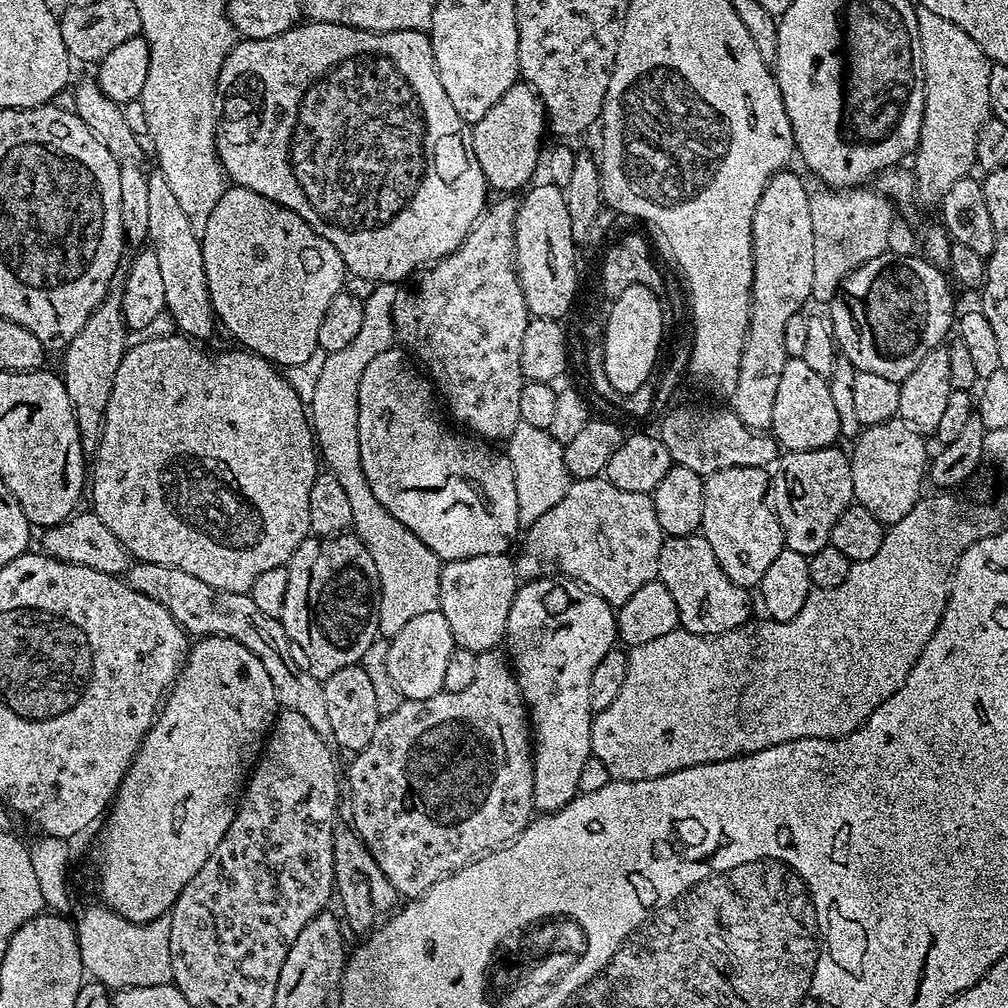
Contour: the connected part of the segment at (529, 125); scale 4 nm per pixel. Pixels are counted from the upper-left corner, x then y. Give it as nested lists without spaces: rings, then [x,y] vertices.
[[[523,82],[510,85],[490,110],[482,114],[480,121],[470,128],[472,159],[482,170],[485,185],[491,191],[493,188],[500,192],[496,194],[512,194],[515,188],[523,189],[533,179],[536,163],[539,160],[541,163],[540,143],[544,140],[544,132],[546,136],[544,104],[536,89]]]

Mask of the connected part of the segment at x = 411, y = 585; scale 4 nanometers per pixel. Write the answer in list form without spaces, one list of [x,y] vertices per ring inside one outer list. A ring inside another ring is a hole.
[[[380,282],[373,288],[376,289],[369,296],[363,297],[362,328],[354,340],[342,350],[327,353],[310,403],[310,427],[323,467],[338,478],[350,501],[355,535],[359,536],[366,550],[370,550],[370,558],[374,558],[380,579],[378,624],[380,620],[380,628],[385,632],[381,633],[391,638],[410,618],[437,607],[442,561],[409,528],[402,526],[398,518],[390,515],[378,498],[374,498],[374,490],[370,490],[370,482],[366,482],[366,474],[362,470],[362,454],[358,446],[358,382],[362,382],[362,370],[366,370],[383,348],[393,343],[392,307],[397,285]]]

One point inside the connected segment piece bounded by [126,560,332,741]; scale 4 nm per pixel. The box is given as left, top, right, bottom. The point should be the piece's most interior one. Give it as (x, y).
(200, 608)

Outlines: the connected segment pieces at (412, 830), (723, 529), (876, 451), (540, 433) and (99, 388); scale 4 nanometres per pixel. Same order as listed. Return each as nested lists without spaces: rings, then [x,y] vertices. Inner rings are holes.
[[[485,650],[476,653],[476,669],[473,681],[457,692],[439,692],[434,698],[421,700],[401,699],[400,704],[392,712],[383,713],[380,721],[374,726],[374,734],[370,734],[370,742],[351,757],[352,765],[348,768],[348,812],[352,815],[351,827],[366,842],[370,854],[374,854],[374,862],[382,866],[382,874],[395,886],[401,897],[411,898],[425,892],[431,884],[479,857],[487,850],[494,850],[524,831],[525,825],[533,817],[532,787],[532,750],[530,747],[530,724],[526,719],[526,705],[520,696],[520,687],[516,685],[516,674],[512,671],[509,657],[500,650]]]
[[[738,466],[707,473],[700,532],[710,542],[718,566],[738,586],[749,590],[760,583],[766,566],[785,548],[780,523],[769,500],[770,476],[763,468]]]
[[[893,418],[890,420],[883,420],[877,424],[869,424],[867,427],[861,431],[860,435],[855,437],[854,443],[856,444],[853,448],[850,448],[850,459],[852,462],[852,494],[855,503],[861,504],[866,510],[870,510],[870,514],[874,514],[874,518],[878,518],[880,523],[885,526],[891,526],[898,523],[902,518],[906,518],[906,514],[910,514],[910,510],[916,504],[917,500],[920,499],[922,495],[922,489],[924,482],[926,484],[926,469],[929,467],[930,463],[930,451],[924,445],[925,437],[914,427],[914,425],[908,423],[907,420],[902,420],[899,418]]]
[[[525,420],[517,421],[507,437],[506,455],[514,470],[514,482],[520,507],[520,523],[527,526],[541,516],[566,494],[570,483],[564,461],[564,444],[551,436],[549,429],[530,426]]]
[[[113,282],[108,285],[108,291],[103,300],[96,305],[90,314],[86,326],[74,334],[74,338],[63,349],[64,372],[62,379],[66,386],[66,394],[70,394],[72,409],[76,415],[76,425],[80,431],[80,445],[85,453],[96,451],[96,443],[100,440],[104,428],[104,410],[108,405],[112,379],[124,357],[126,329],[122,318],[122,287]]]

